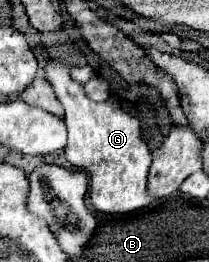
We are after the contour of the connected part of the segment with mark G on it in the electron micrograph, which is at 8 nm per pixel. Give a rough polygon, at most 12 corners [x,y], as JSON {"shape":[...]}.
{"shape":[[60,60],[46,78],[66,110],[66,160],[90,204],[126,214],[152,202],[140,122],[92,102]]}

